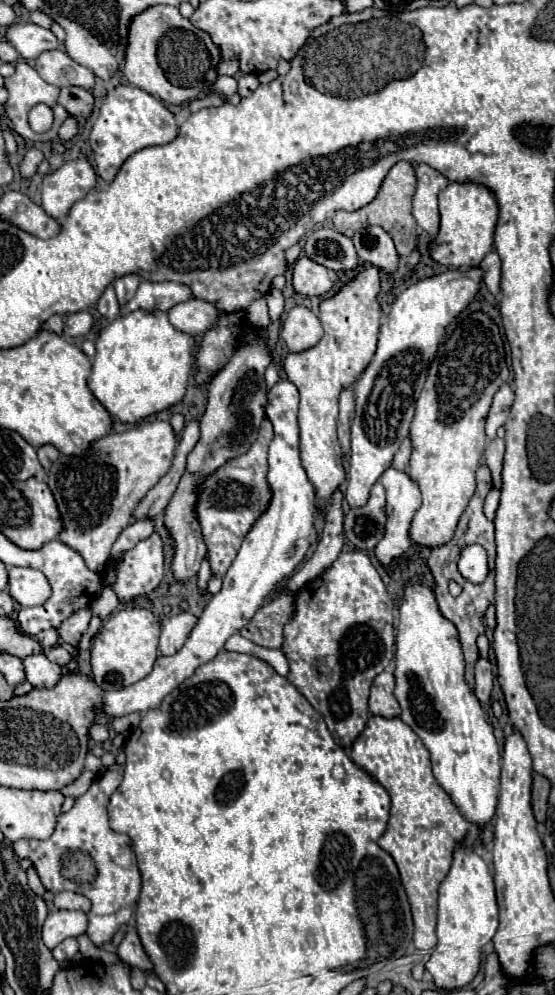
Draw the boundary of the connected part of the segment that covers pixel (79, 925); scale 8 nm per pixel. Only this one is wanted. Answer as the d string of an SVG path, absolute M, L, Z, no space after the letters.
M52 911L42 925L42 939L48 949L54 949L66 937L78 937L86 931L86 915L82 911Z

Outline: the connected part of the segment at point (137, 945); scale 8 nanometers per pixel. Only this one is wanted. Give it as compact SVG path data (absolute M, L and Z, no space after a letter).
M132 925L126 927L126 935L124 935L124 939L122 939L120 947L118 947L118 955L130 967L140 967L142 971L146 971L146 969L152 971L152 963L150 963L146 951L144 951L140 939L138 939L138 933L136 933L136 929Z

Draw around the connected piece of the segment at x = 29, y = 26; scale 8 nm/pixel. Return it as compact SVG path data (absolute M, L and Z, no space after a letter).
M14 23L6 29L6 41L18 51L26 61L36 59L42 51L58 49L60 43L50 29L44 29L34 23Z

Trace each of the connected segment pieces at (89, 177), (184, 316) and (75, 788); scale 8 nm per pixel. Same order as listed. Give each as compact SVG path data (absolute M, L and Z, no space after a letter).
M88 159L64 163L54 173L48 173L42 183L42 207L56 221L64 223L70 207L84 199L96 185L96 171Z
M200 299L182 301L168 311L168 319L176 327L176 331L192 337L198 337L200 333L210 329L216 323L218 315L220 311L212 303Z
M84 771L74 783L62 787L62 793L64 793L64 795L72 795L72 797L80 797L80 795L90 787L92 779L94 779L94 773L92 773L92 771Z

